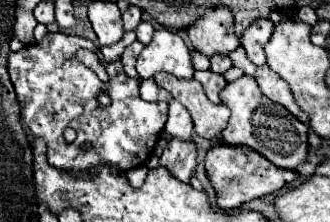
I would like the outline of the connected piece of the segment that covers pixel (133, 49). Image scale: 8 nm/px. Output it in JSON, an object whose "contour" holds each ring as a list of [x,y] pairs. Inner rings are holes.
{"contour":[[[133,41],[125,51],[123,51],[123,55],[121,55],[121,63],[123,63],[123,69],[125,69],[125,73],[129,73],[129,77],[135,77],[135,79],[139,79],[139,75],[137,75],[137,71],[135,71],[135,59],[137,59],[137,55],[141,53],[141,49],[143,49],[145,45],[141,43],[141,41]]]}

